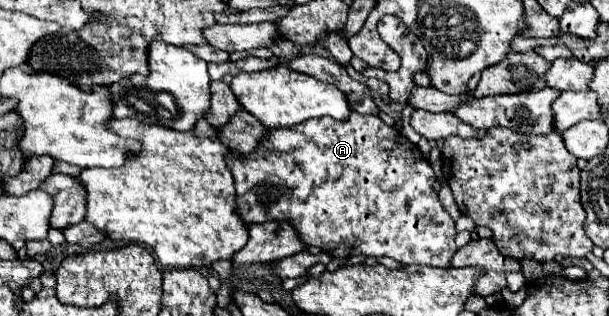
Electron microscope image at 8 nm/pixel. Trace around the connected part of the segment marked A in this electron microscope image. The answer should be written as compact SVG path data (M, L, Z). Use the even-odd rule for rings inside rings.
M351 113L347 121L333 121L333 117L319 117L313 121L303 121L301 125L295 125L293 129L269 129L269 137L265 137L265 145L253 153L253 157L241 157L241 153L229 153L229 171L233 173L235 181L235 193L237 193L237 211L241 213L241 221L245 223L267 223L267 221L287 221L299 235L299 239L305 245L319 247L321 251L329 253L331 257L357 257L357 255L373 255L381 257L387 255L403 265L431 265L431 267L449 267L451 257L457 251L455 245L455 223L449 217L449 213L441 207L437 193L433 191L435 173L429 165L429 161L423 157L421 149L413 145L409 139L401 135L399 129L383 123L377 115L361 115Z

